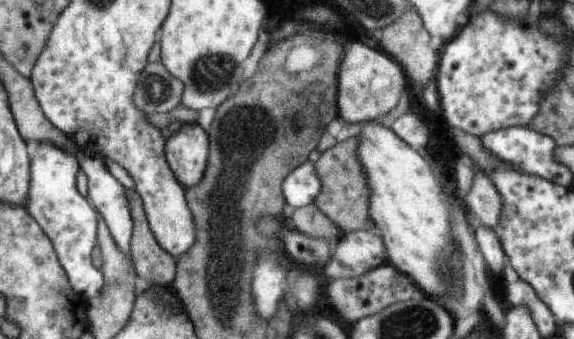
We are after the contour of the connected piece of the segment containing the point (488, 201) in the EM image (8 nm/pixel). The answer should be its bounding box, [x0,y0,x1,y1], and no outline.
[463,168,501,231]

